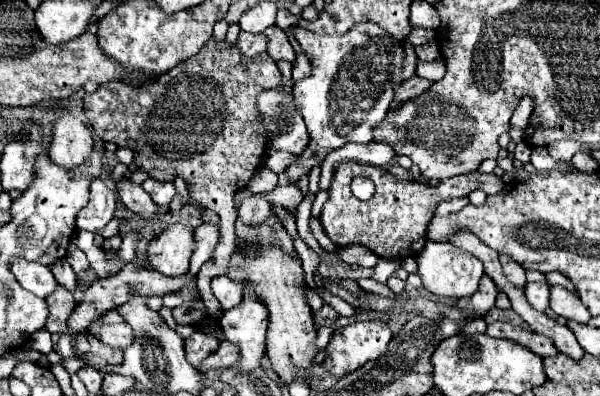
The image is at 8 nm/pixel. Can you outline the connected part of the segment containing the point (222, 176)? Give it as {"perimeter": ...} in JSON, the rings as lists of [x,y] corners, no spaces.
{"perimeter":[[[211,38],[205,48],[197,52],[197,56],[177,64],[169,72],[161,74],[157,82],[147,84],[143,88],[129,88],[125,84],[107,84],[97,92],[85,96],[85,118],[95,134],[103,142],[115,142],[117,146],[131,148],[135,152],[135,166],[149,174],[149,178],[173,182],[177,176],[185,180],[191,198],[221,216],[221,240],[213,252],[211,260],[201,267],[197,276],[197,286],[208,308],[209,316],[219,318],[224,310],[215,298],[211,289],[213,275],[225,274],[229,268],[231,254],[235,252],[235,218],[237,210],[233,204],[233,196],[237,190],[245,188],[251,176],[261,168],[261,158],[267,150],[265,130],[253,122],[255,120],[255,98],[269,88],[277,88],[281,82],[281,72],[277,64],[267,56],[259,54],[255,58],[245,58],[237,46],[227,48],[225,40]]]}

